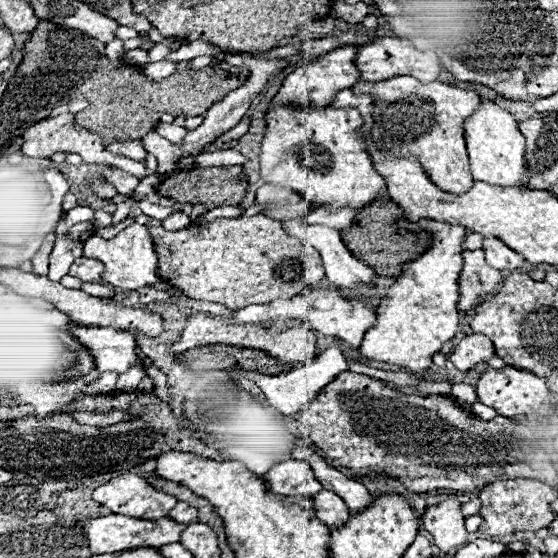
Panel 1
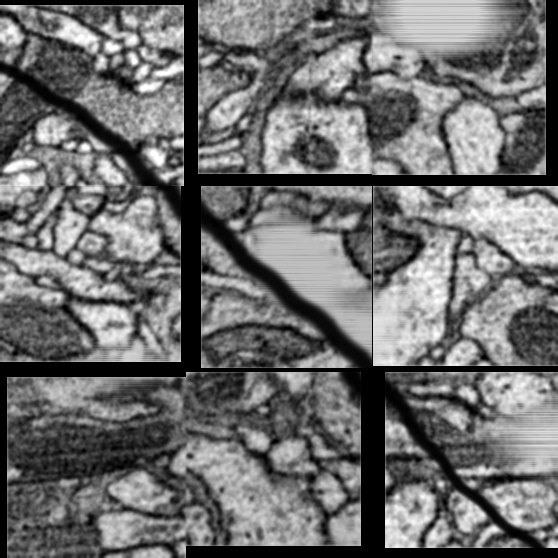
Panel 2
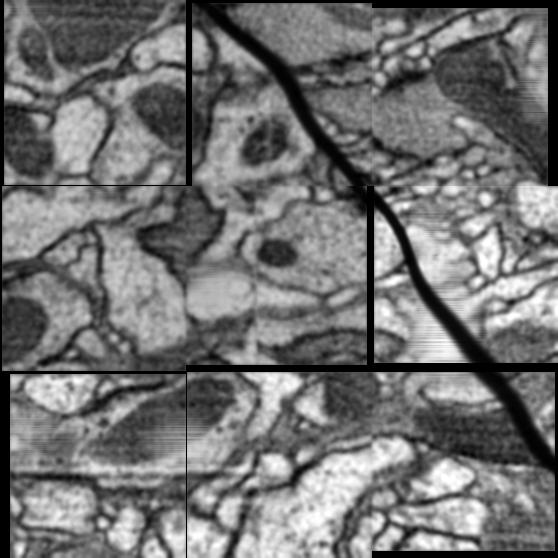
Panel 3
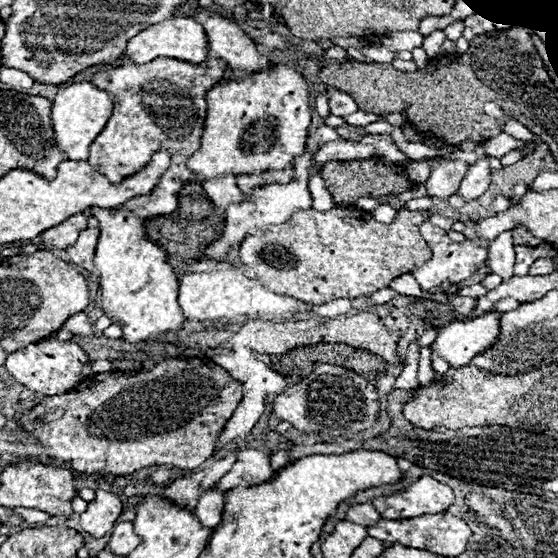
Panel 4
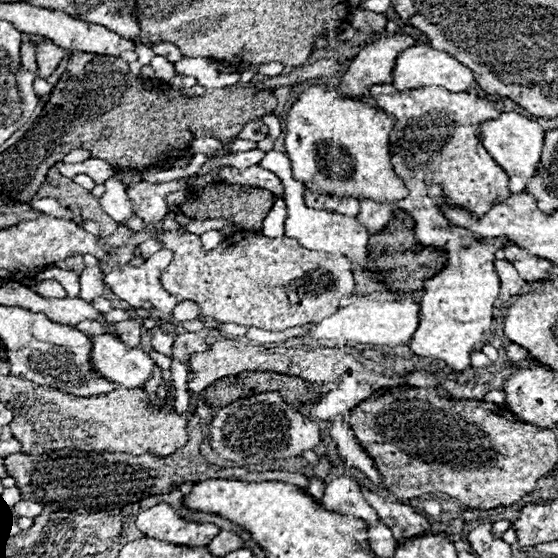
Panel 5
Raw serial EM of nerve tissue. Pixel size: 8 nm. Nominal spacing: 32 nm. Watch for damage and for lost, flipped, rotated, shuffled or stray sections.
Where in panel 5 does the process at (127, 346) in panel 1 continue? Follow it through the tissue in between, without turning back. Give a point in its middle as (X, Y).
(132, 367)

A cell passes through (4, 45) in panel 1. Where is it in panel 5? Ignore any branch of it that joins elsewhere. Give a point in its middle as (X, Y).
(28, 56)

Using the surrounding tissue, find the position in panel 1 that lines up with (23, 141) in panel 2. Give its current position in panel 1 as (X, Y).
(13, 151)

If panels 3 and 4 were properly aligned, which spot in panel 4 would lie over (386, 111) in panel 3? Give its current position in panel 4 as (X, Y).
(422, 90)

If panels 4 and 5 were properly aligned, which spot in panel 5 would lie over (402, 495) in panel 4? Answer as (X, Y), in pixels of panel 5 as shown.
(188, 520)

